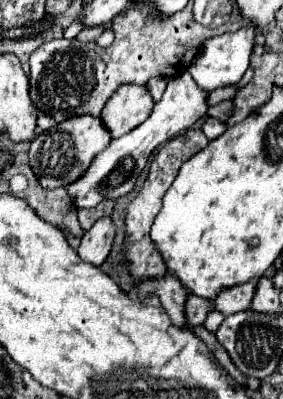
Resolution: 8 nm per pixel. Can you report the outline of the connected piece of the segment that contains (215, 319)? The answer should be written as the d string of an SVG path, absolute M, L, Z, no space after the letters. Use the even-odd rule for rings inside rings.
M213 310L212 312L208 313L208 316L204 322L204 326L210 332L215 333L219 328L220 324L224 320L224 315L217 310Z

